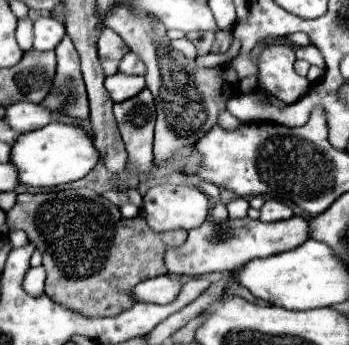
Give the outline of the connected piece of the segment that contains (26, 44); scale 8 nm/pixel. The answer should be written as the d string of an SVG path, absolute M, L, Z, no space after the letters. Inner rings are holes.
M30 17L18 19L18 27L16 27L16 39L22 51L30 51L32 49L32 21Z

